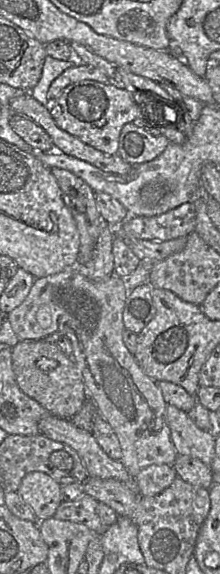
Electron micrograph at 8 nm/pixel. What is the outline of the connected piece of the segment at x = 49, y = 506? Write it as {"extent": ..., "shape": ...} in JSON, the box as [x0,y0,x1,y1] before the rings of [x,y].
{"extent":[17,471,63,521],"shape":[[[41,471],[26,474],[17,490],[20,498],[32,509],[37,521],[53,517],[63,501],[61,485]]]}

